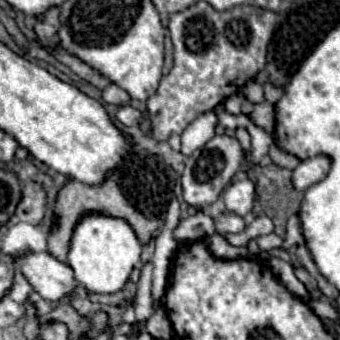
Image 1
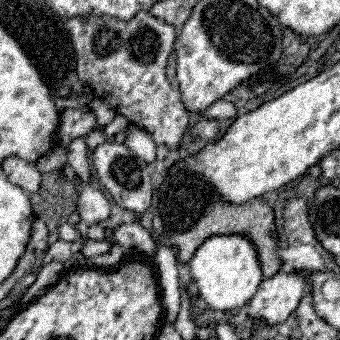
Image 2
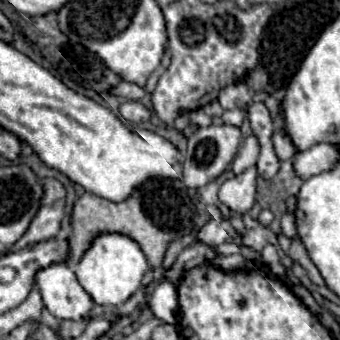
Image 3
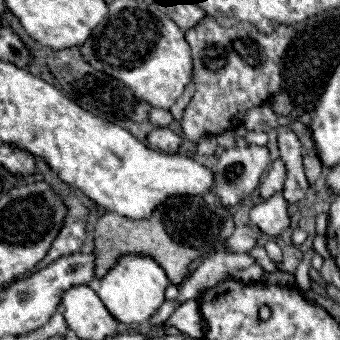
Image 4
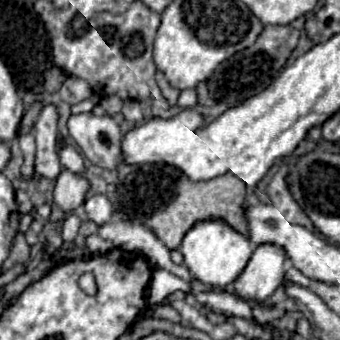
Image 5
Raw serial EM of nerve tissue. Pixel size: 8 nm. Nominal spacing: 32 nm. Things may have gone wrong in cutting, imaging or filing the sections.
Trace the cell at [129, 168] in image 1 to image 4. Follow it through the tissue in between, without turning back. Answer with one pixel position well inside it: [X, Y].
[182, 229]

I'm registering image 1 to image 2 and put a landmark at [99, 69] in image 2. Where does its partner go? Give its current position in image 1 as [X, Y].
[242, 61]

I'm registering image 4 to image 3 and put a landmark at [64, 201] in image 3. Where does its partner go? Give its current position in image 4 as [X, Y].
[82, 220]

